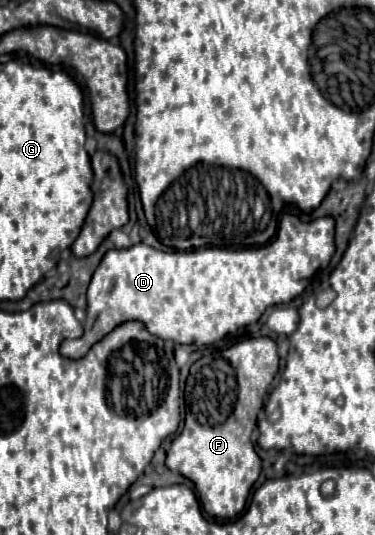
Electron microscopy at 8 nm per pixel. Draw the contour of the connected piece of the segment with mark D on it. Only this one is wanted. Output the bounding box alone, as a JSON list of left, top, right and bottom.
[59,214,335,360]

